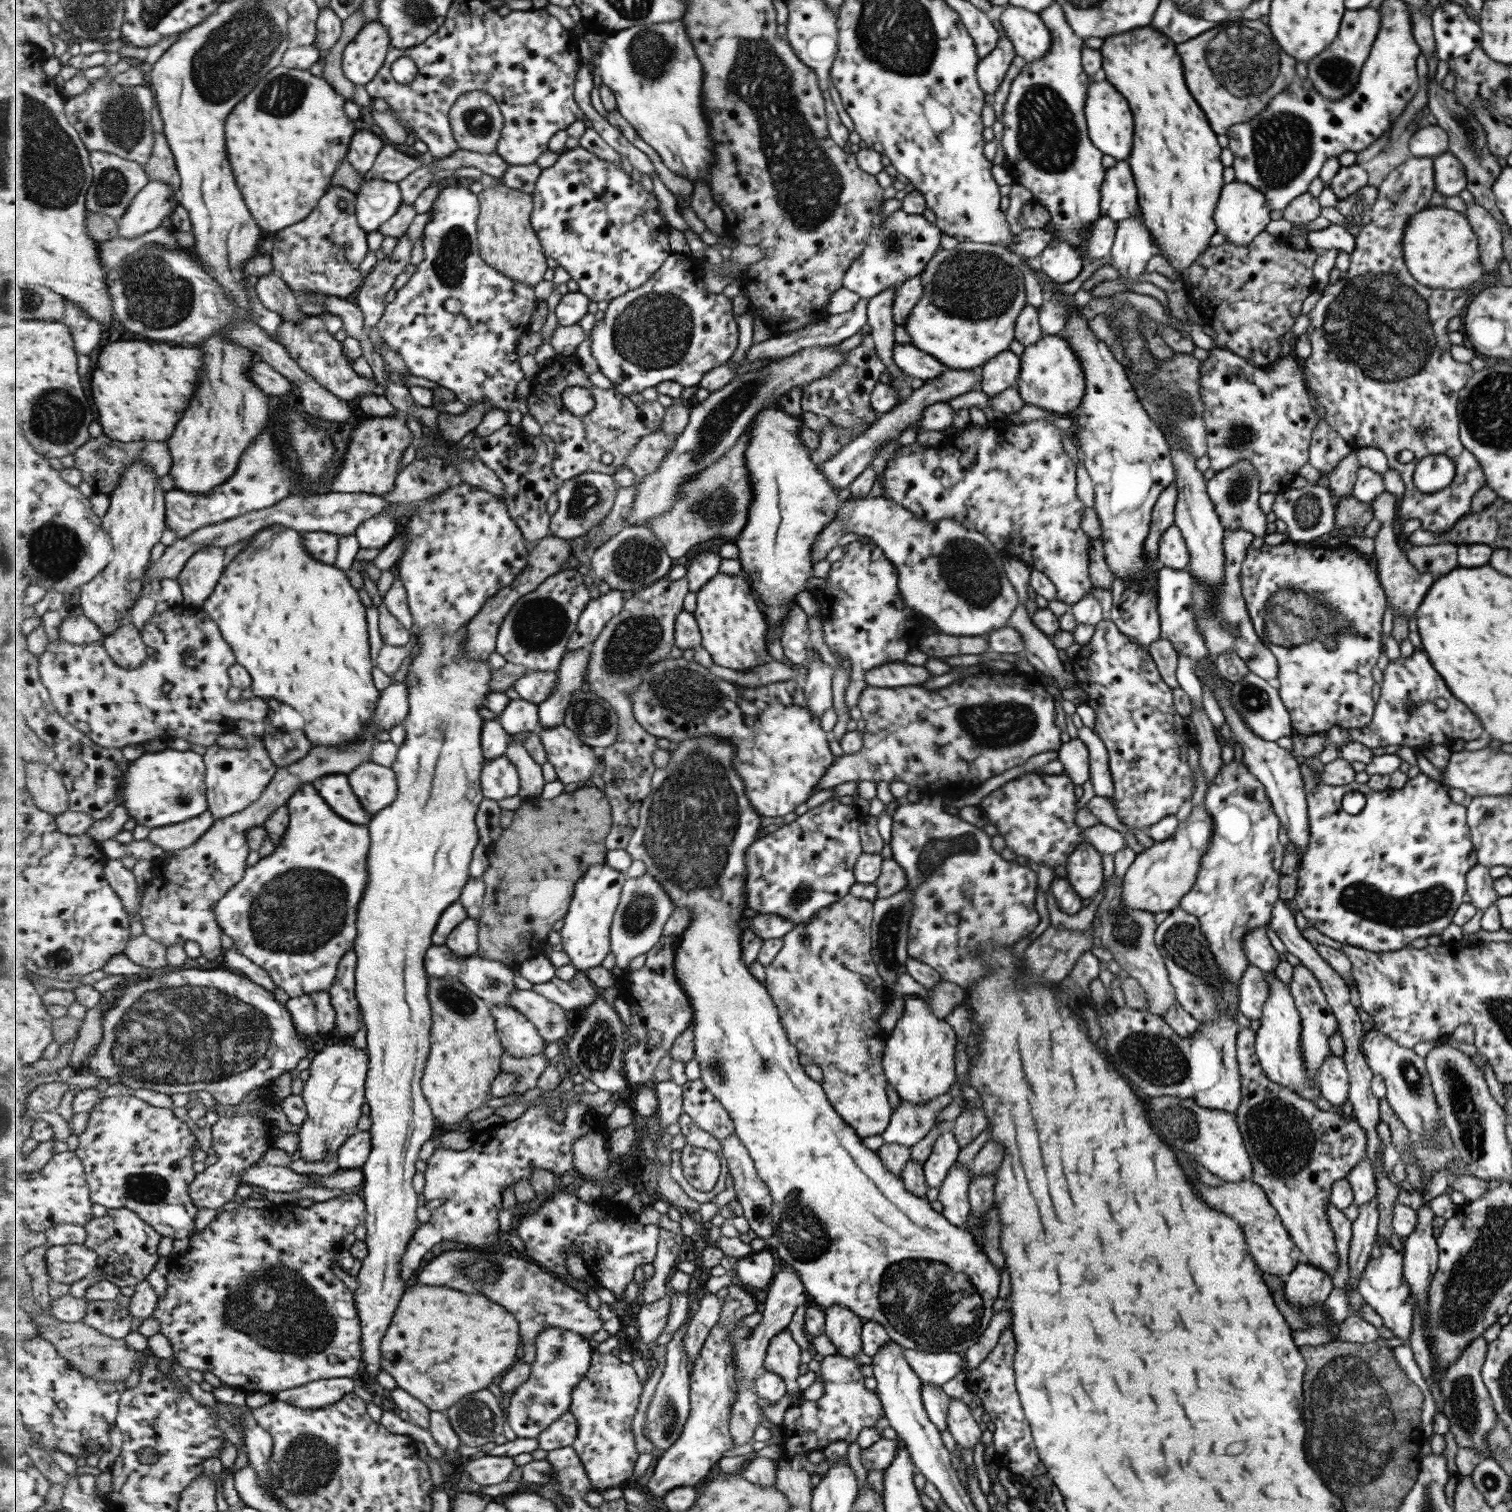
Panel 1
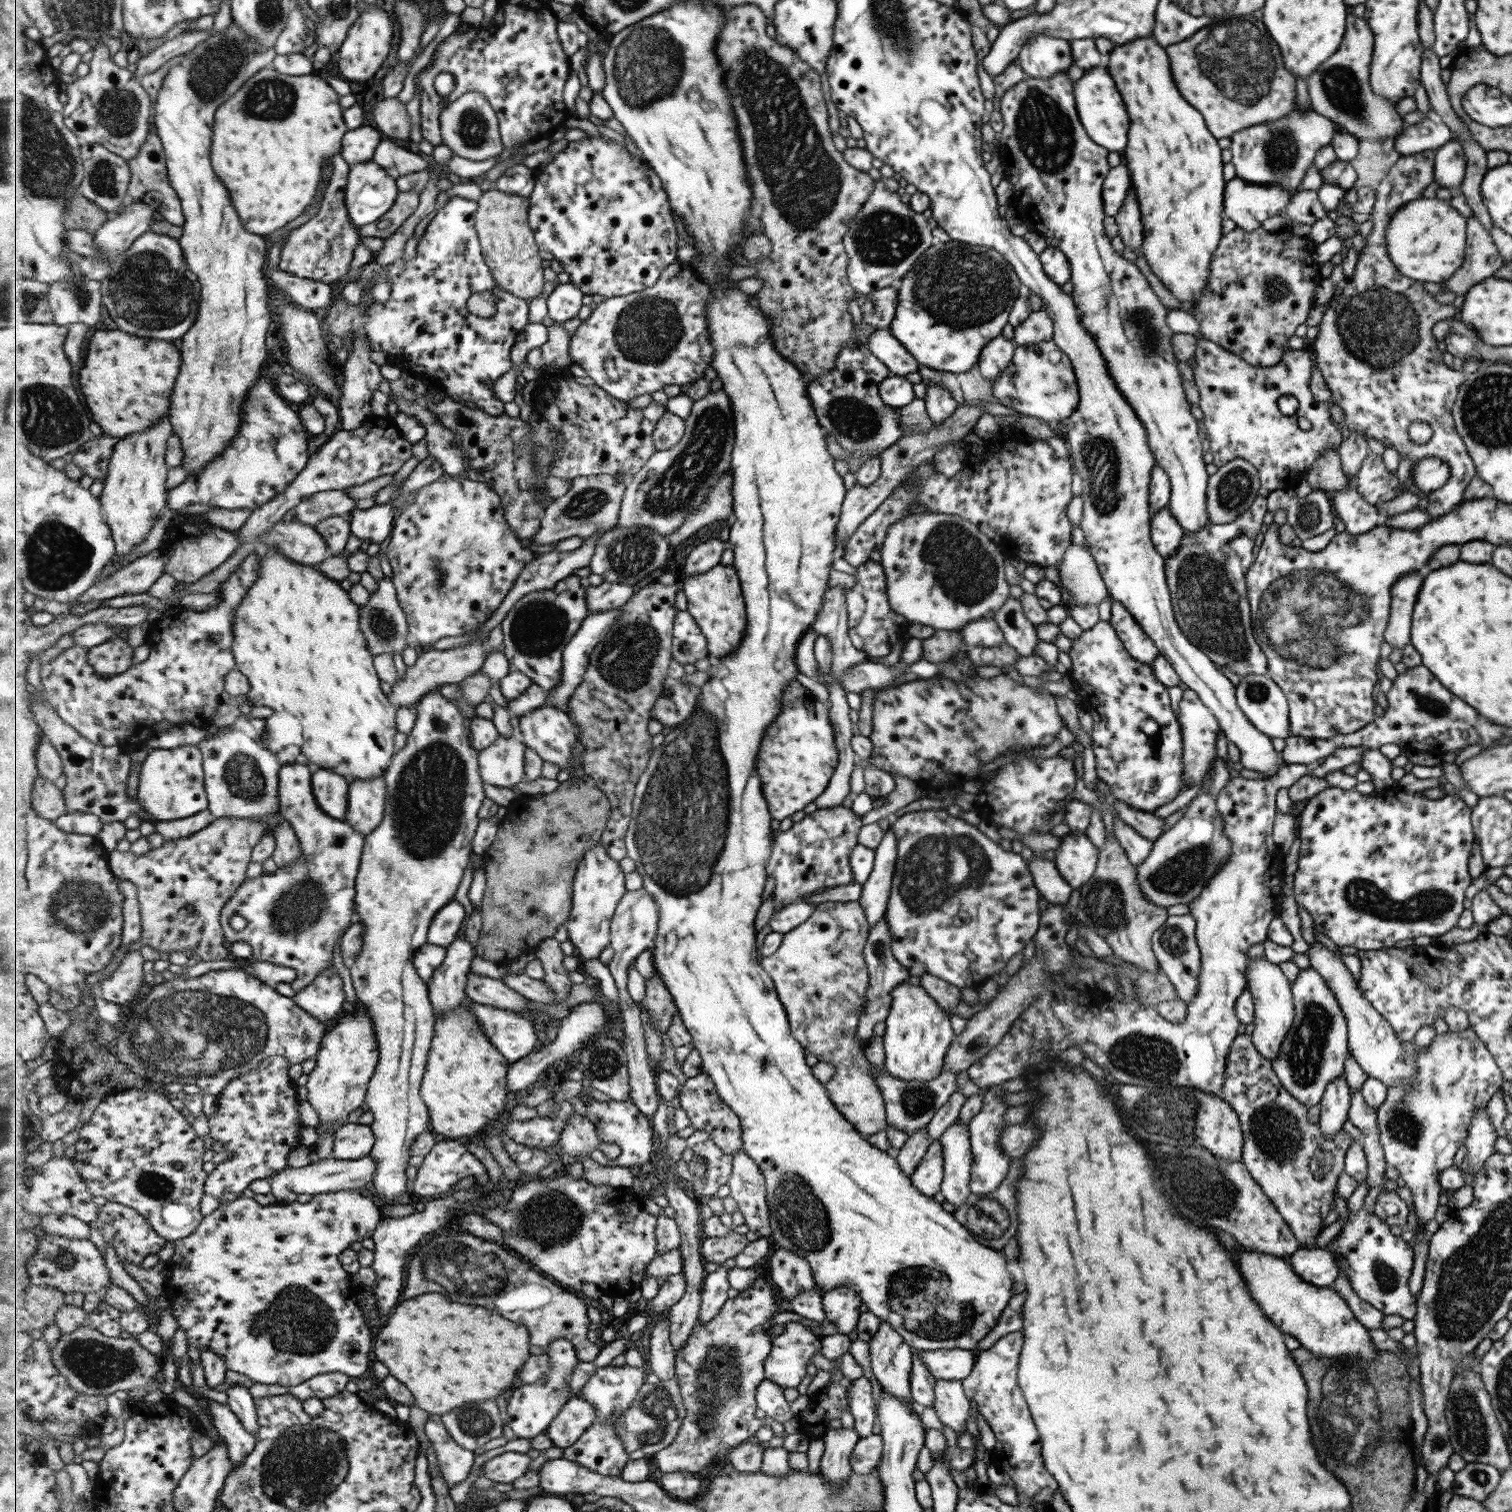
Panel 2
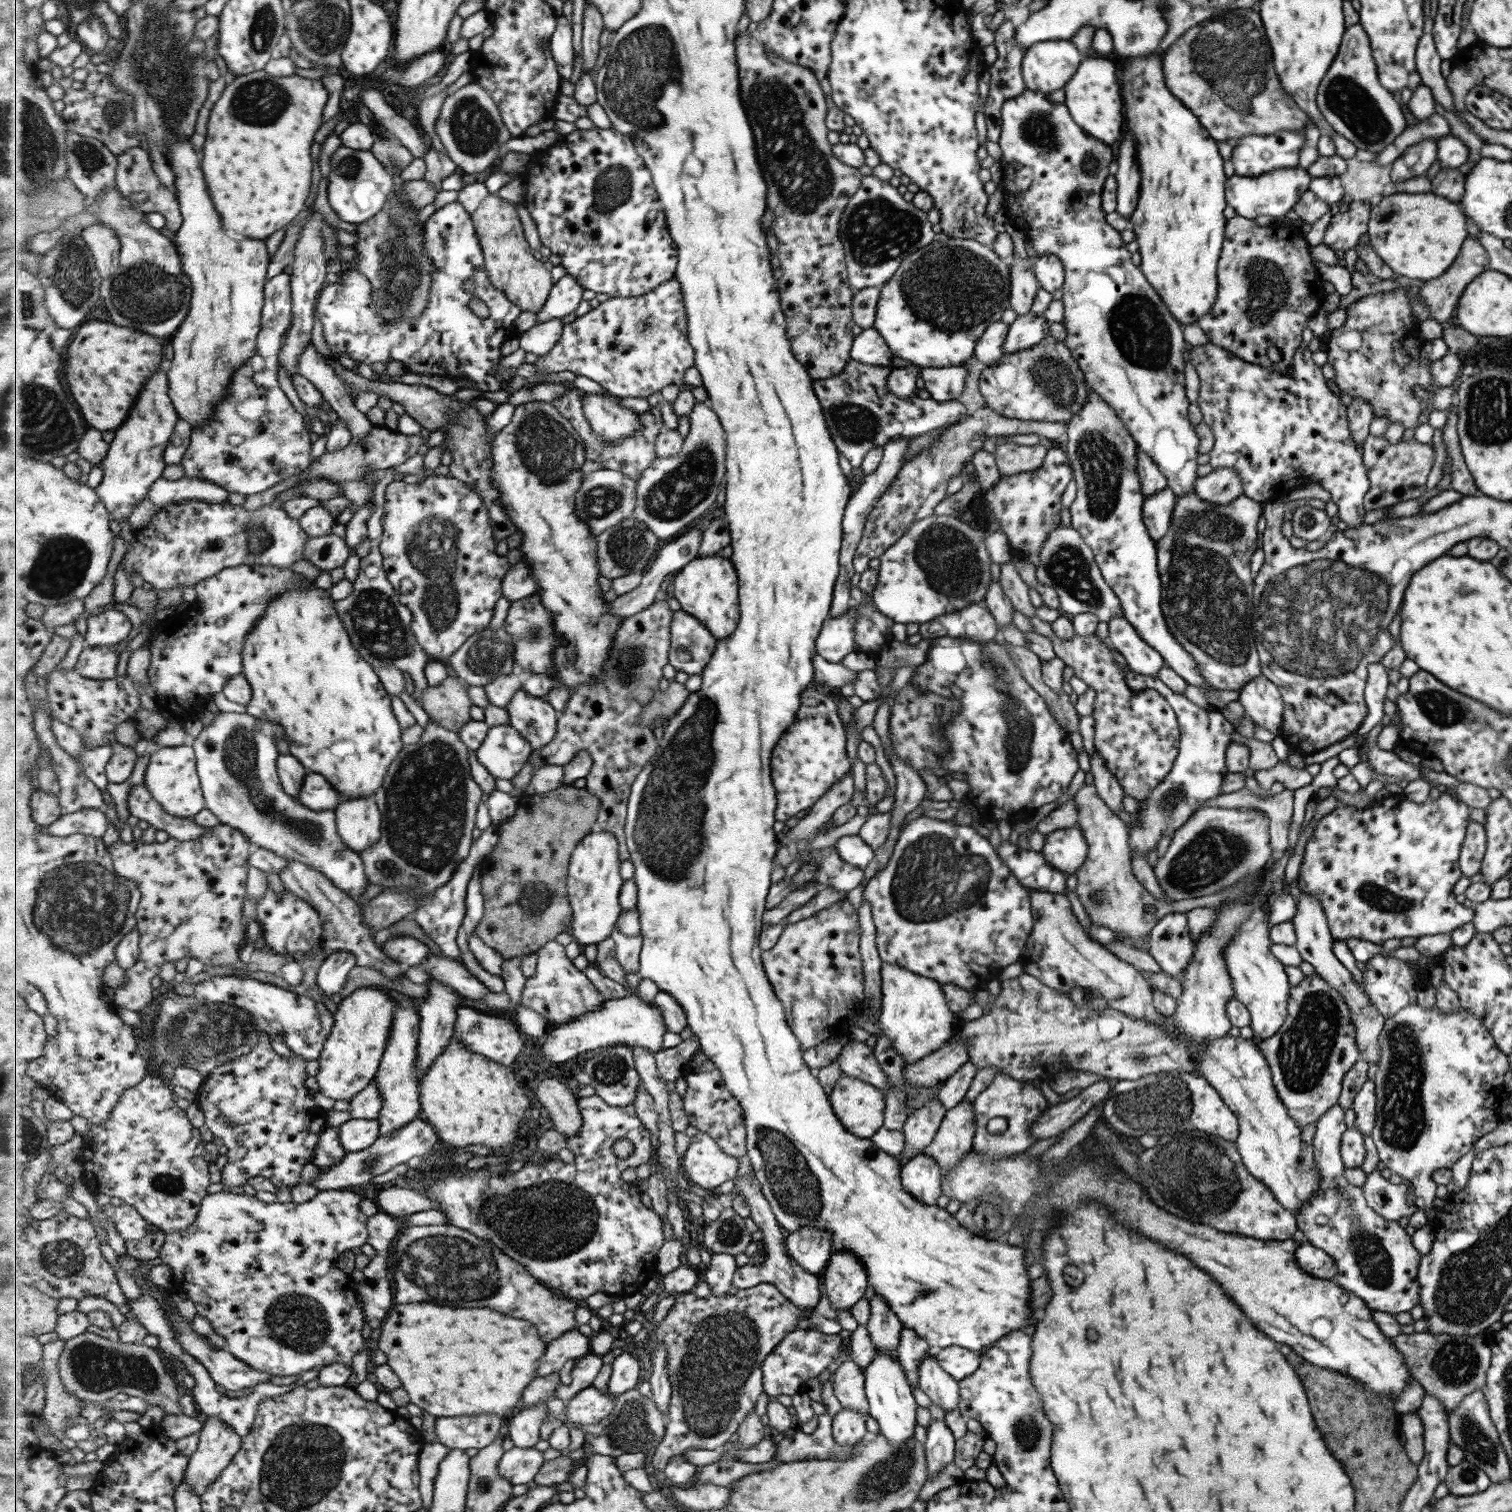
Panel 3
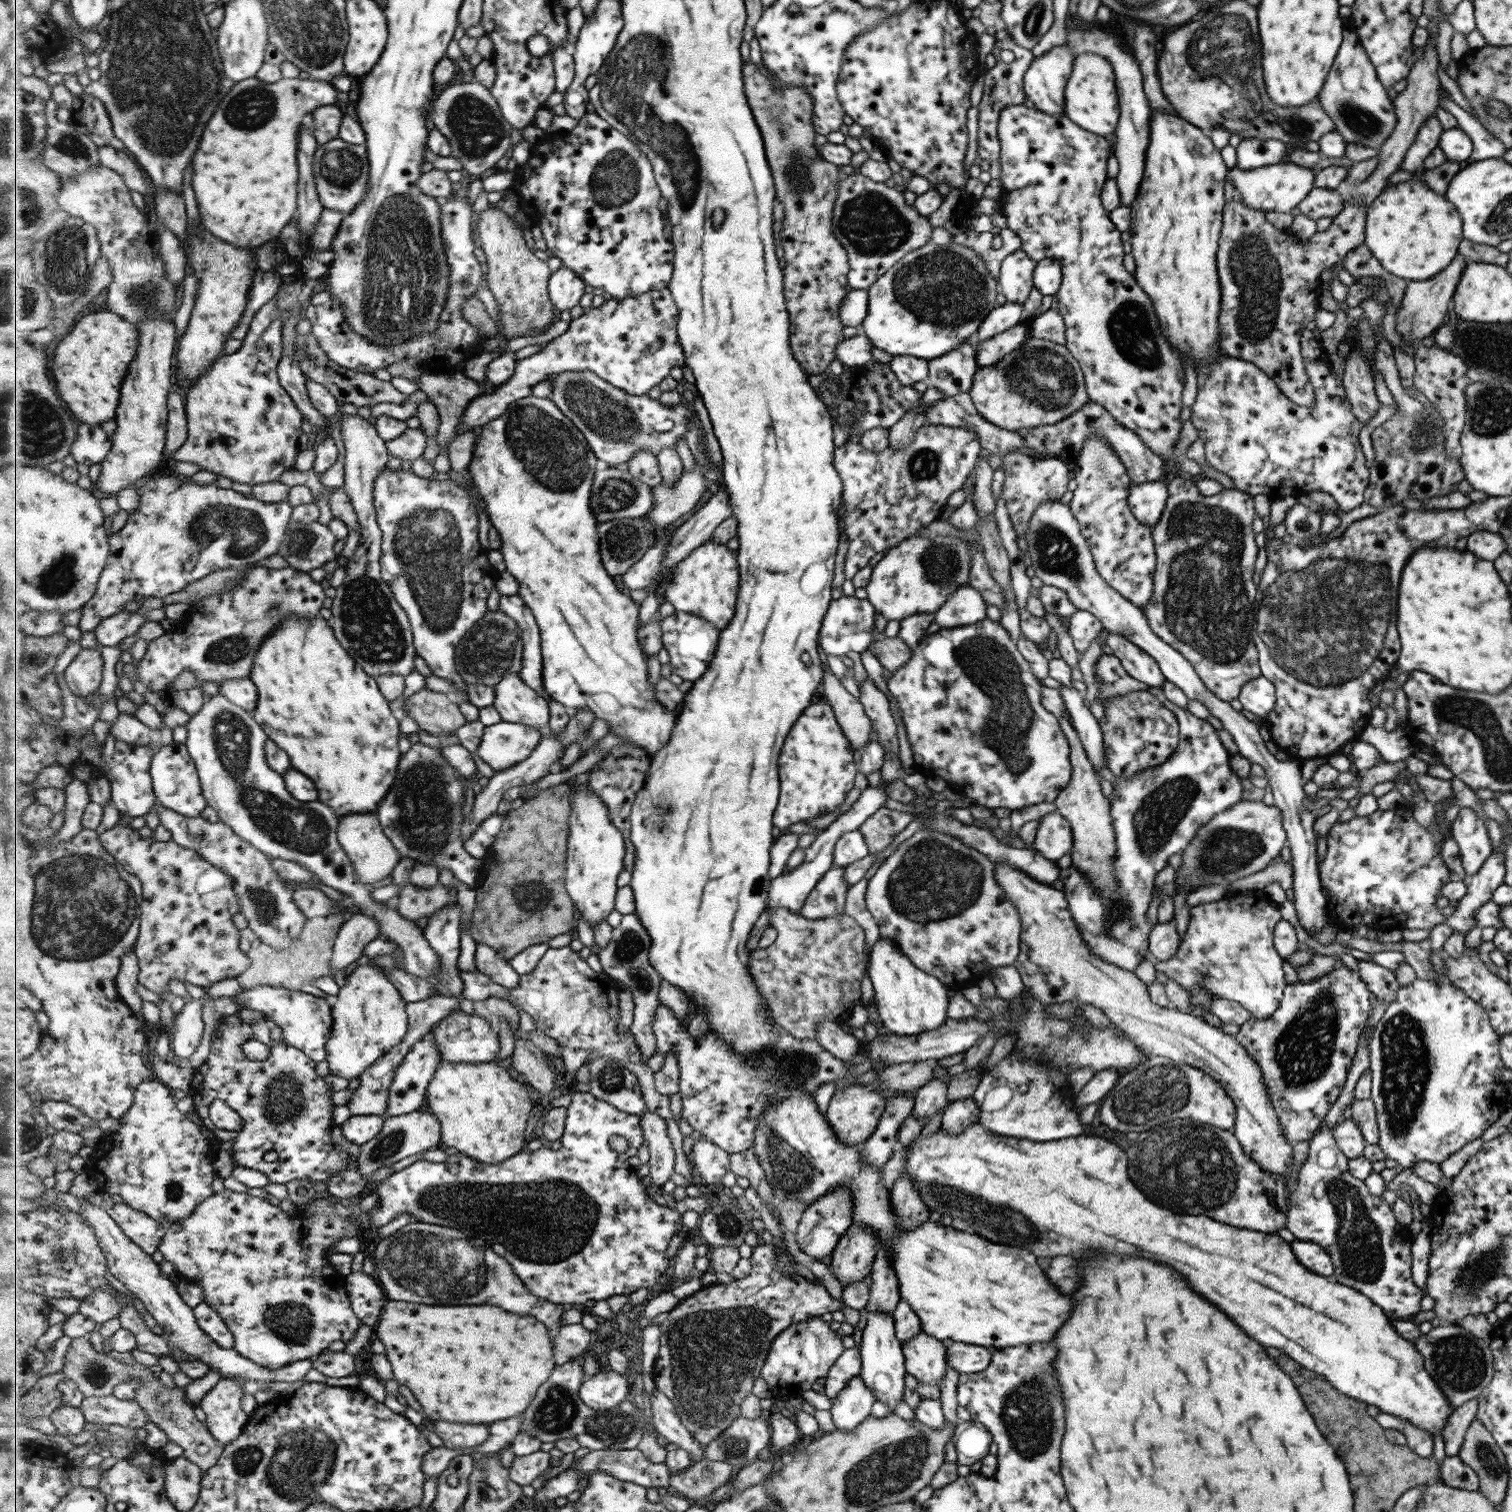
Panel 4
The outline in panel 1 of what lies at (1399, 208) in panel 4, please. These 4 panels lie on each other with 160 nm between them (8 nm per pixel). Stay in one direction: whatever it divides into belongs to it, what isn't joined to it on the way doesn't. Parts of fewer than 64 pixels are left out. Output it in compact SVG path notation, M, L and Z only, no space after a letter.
M1427 206L1409 217L1401 238L1403 262L1418 284L1427 288L1457 290L1467 288L1483 273L1479 263L1477 237L1473 235L1465 215L1444 206Z

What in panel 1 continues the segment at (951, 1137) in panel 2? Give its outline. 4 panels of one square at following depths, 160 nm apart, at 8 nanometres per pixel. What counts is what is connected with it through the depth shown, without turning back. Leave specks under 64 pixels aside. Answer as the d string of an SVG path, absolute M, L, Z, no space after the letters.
M951 1165L945 1179L938 1186L937 1201L943 1206L940 1214L955 1228L964 1229L968 1220L968 1213L970 1213L969 1178L970 1172L968 1168L965 1168L965 1165Z

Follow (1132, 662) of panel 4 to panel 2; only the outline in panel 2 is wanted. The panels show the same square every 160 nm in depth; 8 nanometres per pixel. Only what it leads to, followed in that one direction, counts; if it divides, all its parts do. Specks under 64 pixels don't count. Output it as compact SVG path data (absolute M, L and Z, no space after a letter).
M1112 600L1110 605L1110 617L1108 623L1115 631L1131 658L1151 665L1158 655L1158 650L1142 633L1141 627L1133 620L1133 617L1124 609L1121 603Z

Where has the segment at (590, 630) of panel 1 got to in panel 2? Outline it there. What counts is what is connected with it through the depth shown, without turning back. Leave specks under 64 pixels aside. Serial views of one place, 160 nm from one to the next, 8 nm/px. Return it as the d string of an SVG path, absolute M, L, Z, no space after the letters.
M604 581L598 586L589 586L586 591L588 611L608 611L625 606L635 595L633 586L625 583Z

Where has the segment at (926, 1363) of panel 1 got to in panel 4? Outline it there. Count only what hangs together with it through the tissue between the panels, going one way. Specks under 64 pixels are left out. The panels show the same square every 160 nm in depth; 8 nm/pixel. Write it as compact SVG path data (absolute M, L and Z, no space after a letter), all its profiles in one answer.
M950 1342L946 1347L946 1362L959 1374L981 1372L989 1364L993 1348Z

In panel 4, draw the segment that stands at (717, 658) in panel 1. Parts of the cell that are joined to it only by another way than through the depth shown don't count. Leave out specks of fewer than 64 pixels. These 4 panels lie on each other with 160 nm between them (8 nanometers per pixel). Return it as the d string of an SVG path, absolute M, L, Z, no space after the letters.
M712 538L695 547L672 568L671 582L662 599L669 601L676 611L703 617L723 630L736 615L741 579L738 553L731 552L725 544Z

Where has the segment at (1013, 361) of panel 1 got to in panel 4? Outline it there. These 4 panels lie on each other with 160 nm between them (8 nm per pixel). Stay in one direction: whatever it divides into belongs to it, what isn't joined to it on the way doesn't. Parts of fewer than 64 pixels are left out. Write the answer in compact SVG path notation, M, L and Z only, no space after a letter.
M1005 302L1001 306L992 308L979 323L976 332L972 334L970 343L975 347L979 341L987 340L996 334L1015 326L1019 322L1019 313L1022 306Z

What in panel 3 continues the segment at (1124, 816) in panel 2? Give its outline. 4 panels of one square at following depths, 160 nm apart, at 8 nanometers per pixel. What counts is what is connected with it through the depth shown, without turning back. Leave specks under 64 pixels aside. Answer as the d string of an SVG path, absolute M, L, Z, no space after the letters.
M1095 750L1088 757L1088 764L1085 769L1093 775L1092 785L1095 787L1096 793L1101 800L1116 814L1116 811L1121 806L1121 799L1124 795L1119 783L1109 774L1109 770L1103 766L1100 752Z

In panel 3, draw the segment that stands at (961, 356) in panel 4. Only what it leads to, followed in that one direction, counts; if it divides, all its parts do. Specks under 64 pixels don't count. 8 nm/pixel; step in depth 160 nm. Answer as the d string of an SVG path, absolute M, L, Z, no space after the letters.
M965 365L947 366L947 368L923 368L920 377L924 382L924 389L929 393L929 398L937 402L956 399L963 390Z

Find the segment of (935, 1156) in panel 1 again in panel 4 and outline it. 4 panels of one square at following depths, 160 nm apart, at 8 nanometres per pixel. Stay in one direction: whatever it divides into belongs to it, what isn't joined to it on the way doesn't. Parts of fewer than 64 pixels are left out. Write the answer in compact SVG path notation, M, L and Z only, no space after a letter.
M903 1172L899 1175L890 1190L891 1211L901 1229L915 1229L928 1220L929 1209L921 1201L912 1176Z

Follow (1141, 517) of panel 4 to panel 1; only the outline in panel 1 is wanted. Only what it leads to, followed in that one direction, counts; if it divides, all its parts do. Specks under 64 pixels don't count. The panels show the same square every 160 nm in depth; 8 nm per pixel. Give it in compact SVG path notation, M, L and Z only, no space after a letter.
M1168 526L1160 534L1157 546L1156 560L1159 566L1182 570L1188 564L1190 556L1177 526Z

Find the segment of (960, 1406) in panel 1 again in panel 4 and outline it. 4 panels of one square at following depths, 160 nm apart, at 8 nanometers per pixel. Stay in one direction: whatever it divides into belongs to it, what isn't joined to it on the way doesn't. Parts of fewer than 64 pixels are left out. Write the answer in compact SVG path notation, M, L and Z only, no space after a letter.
M921 1331L900 1345L906 1373L911 1374L917 1382L937 1384L940 1390L946 1365L944 1343Z

